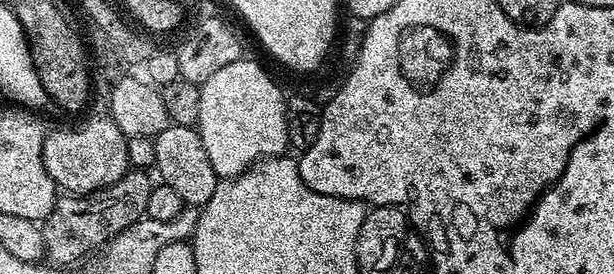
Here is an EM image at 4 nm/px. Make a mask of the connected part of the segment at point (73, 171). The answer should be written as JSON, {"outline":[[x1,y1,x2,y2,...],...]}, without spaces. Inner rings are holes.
{"outline":[[109,116,90,118,79,126,51,129,44,140,42,159,48,176,59,191,72,195,94,193,116,184,131,169,128,160,127,136]]}

